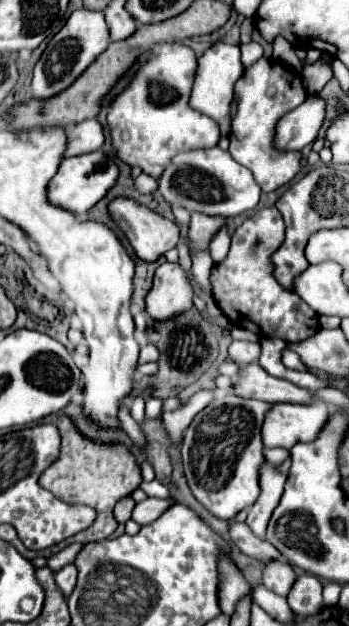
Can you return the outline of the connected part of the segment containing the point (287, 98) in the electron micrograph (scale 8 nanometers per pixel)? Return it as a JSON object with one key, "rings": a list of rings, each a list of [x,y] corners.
{"rings":[[[258,59],[236,83],[234,87],[238,101],[238,113],[232,121],[230,133],[230,153],[232,157],[254,173],[254,179],[264,193],[276,191],[278,187],[290,183],[300,171],[300,153],[296,151],[276,151],[274,129],[282,115],[298,107],[306,99],[306,89],[302,79],[286,65],[270,59]]]}

